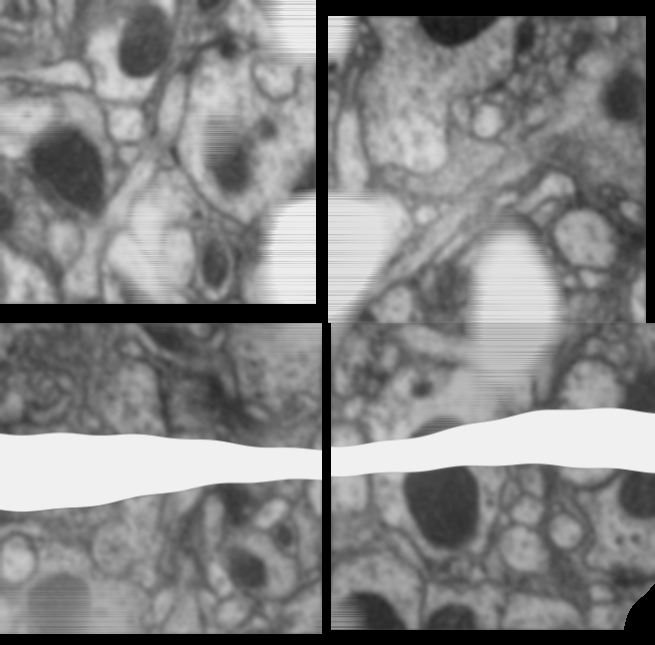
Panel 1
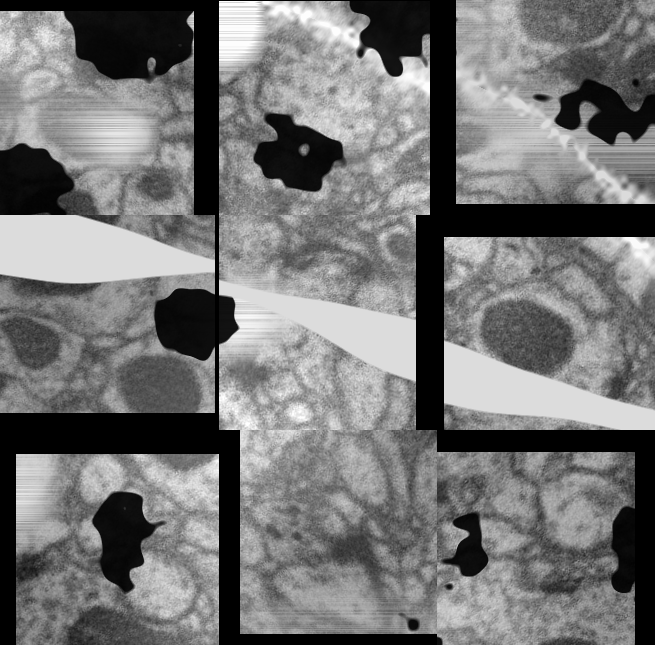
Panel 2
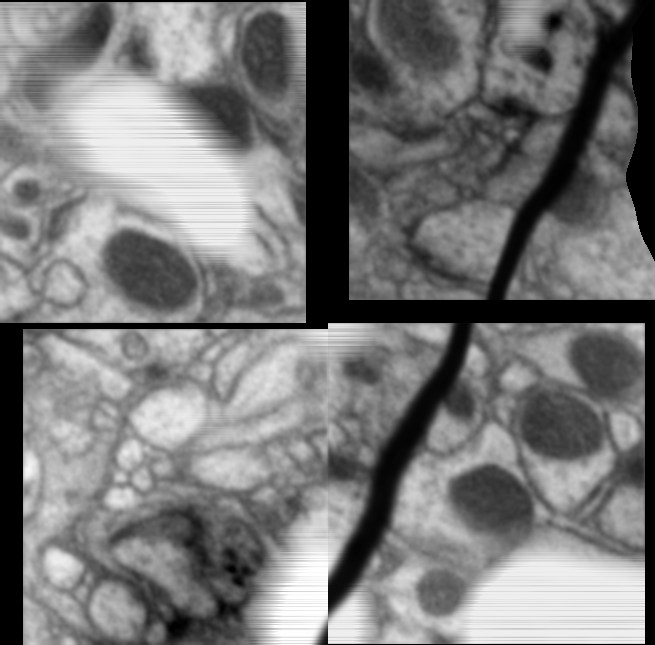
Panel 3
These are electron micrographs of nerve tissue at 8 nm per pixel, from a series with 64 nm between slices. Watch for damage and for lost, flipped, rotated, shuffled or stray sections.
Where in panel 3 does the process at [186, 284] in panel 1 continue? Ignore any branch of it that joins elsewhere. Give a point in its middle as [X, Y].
[246, 255]

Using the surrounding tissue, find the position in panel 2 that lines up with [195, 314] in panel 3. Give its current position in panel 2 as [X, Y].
[464, 330]

